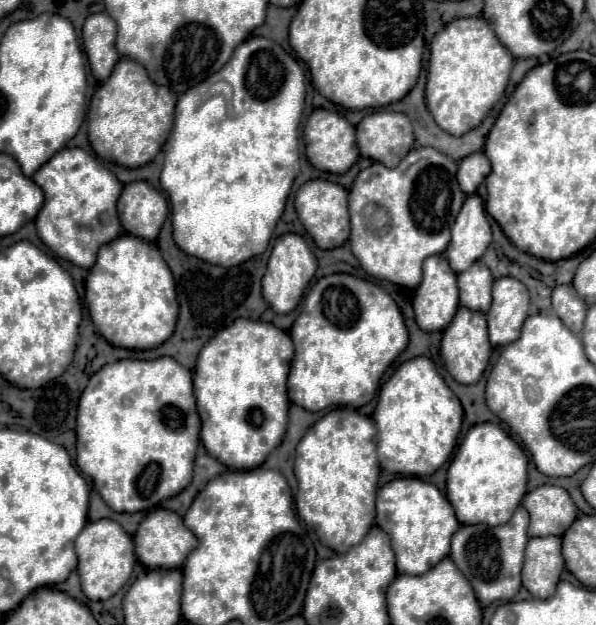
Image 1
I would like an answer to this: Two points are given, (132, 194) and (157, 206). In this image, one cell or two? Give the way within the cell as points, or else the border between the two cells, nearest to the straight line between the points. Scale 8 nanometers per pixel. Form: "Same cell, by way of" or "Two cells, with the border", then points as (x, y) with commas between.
Same cell, by way of (150, 193), (159, 204)

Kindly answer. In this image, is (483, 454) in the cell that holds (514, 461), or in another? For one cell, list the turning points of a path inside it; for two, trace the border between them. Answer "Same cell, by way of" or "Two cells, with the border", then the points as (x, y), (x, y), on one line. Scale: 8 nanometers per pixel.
Same cell, by way of (499, 458)

